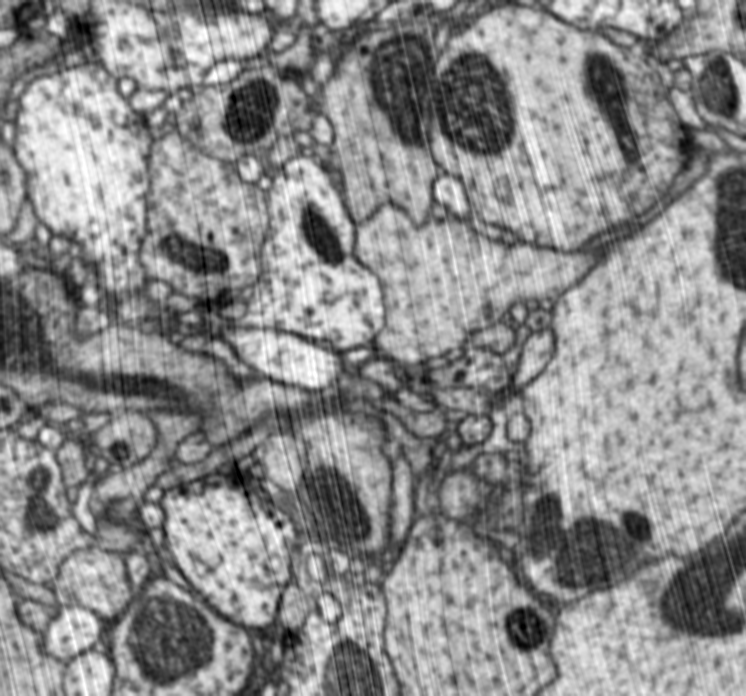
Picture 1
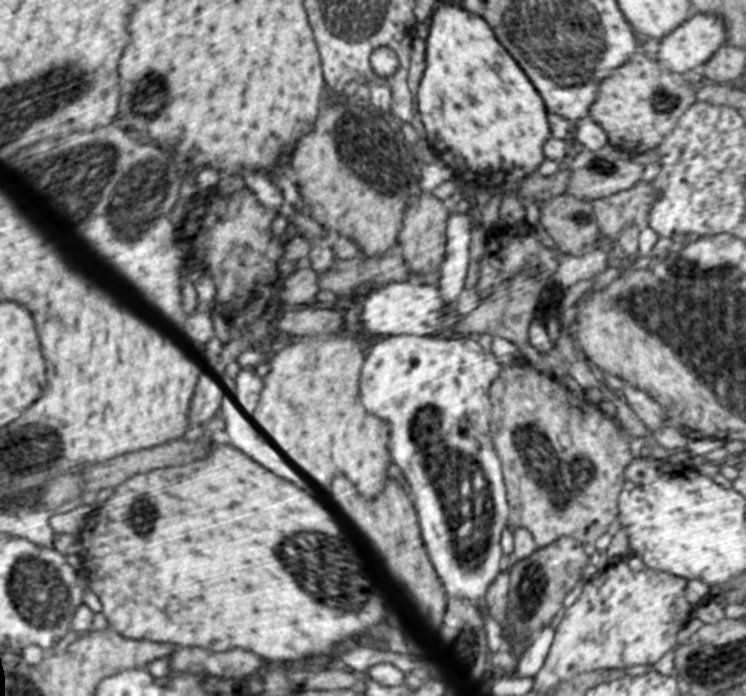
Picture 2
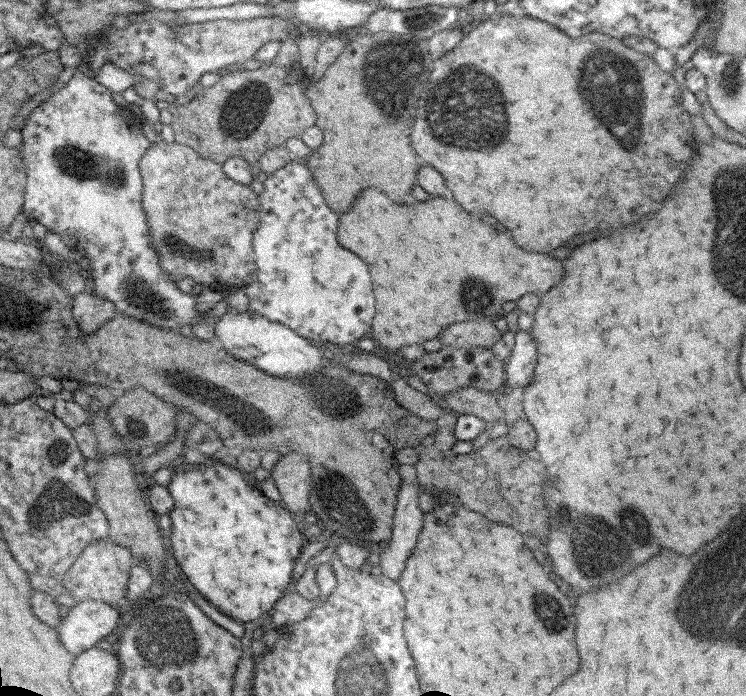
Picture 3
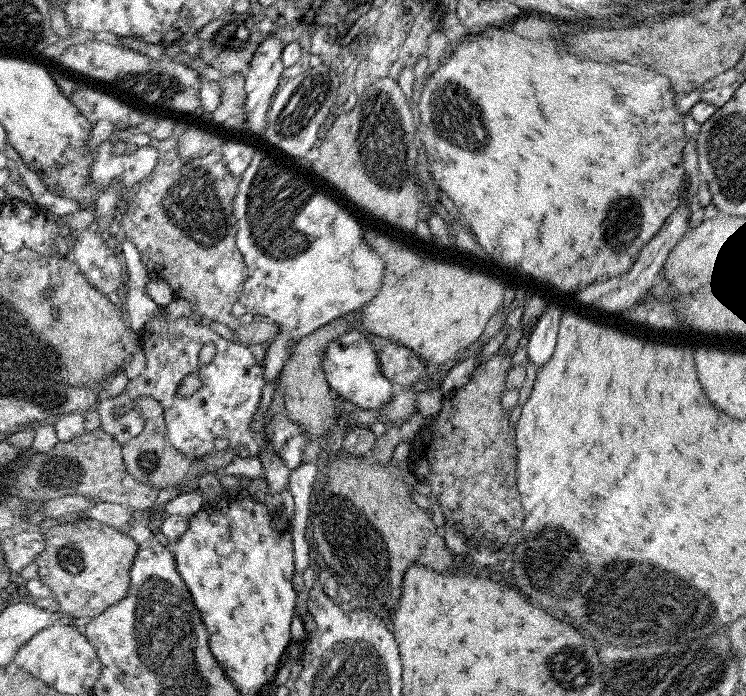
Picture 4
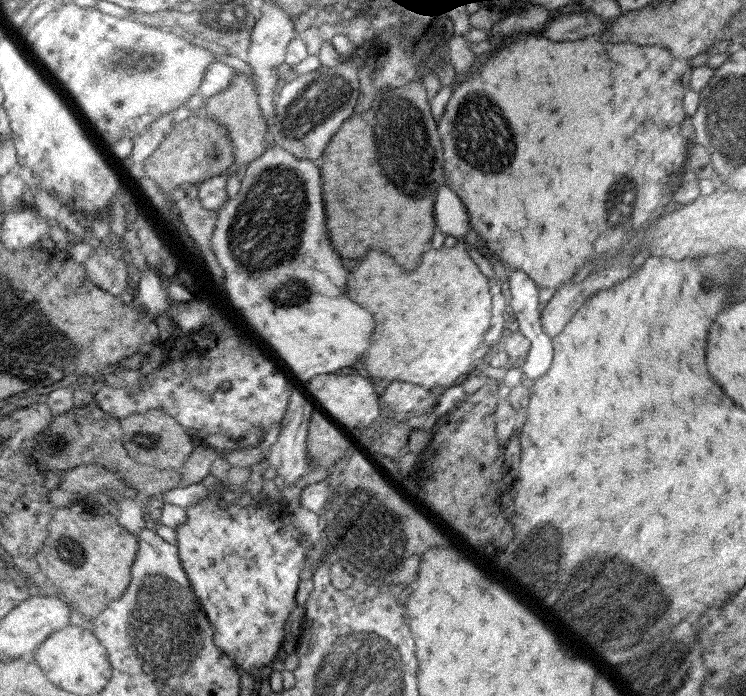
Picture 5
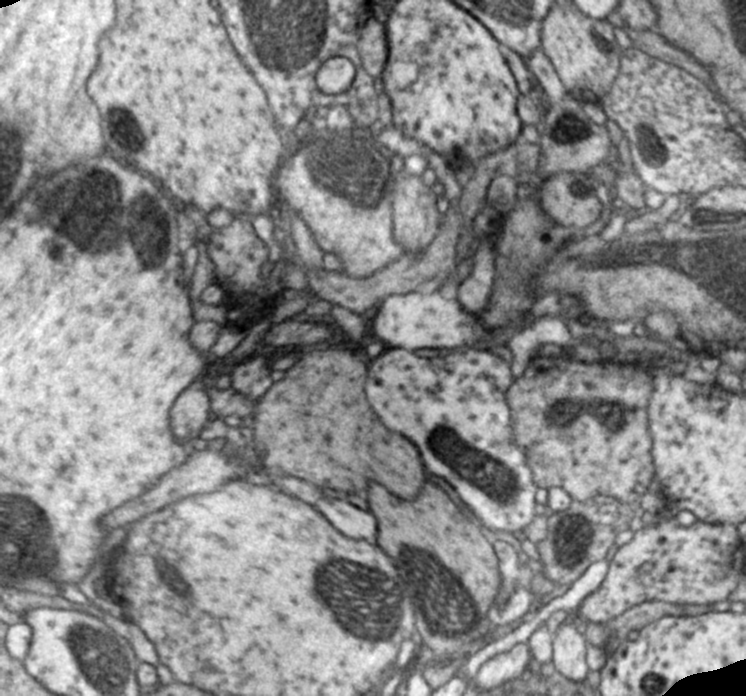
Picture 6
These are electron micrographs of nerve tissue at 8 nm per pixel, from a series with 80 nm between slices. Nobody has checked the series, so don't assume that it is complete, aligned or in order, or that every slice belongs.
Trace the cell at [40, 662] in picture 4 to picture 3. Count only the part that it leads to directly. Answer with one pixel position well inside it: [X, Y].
[95, 672]

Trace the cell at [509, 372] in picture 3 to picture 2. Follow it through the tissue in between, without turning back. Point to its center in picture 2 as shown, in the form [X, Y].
[208, 396]

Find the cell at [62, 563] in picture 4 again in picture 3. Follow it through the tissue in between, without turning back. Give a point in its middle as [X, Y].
[101, 573]

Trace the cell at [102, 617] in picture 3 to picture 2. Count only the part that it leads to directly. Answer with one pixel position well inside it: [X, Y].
[686, 49]

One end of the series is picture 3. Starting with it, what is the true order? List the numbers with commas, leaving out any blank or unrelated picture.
3, 1, 6, 2, 5, 4

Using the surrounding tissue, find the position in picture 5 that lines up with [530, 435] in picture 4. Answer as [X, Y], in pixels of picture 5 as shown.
[535, 437]

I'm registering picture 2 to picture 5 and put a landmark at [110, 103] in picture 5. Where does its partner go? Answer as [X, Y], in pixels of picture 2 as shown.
[616, 588]

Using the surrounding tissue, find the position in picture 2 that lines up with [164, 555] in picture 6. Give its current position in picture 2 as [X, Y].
[147, 512]

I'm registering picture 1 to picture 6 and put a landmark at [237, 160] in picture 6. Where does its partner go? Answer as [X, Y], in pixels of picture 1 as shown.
[428, 588]

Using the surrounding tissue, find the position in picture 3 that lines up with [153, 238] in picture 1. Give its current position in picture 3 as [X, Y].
[146, 232]

